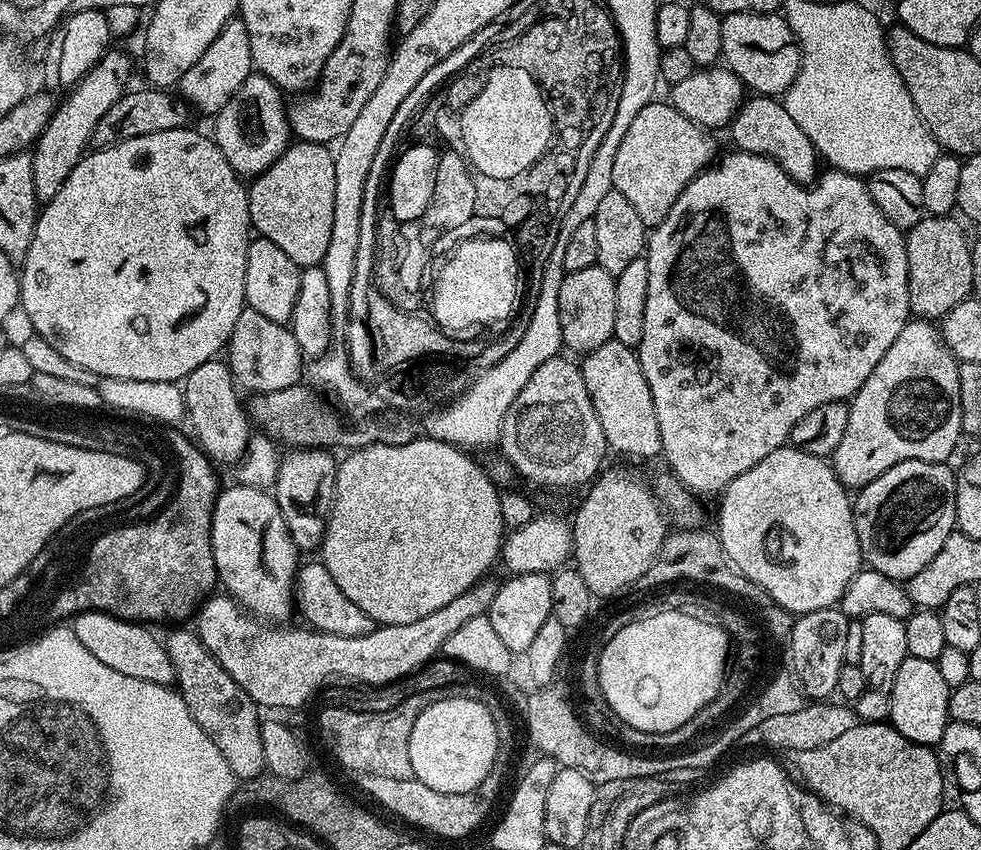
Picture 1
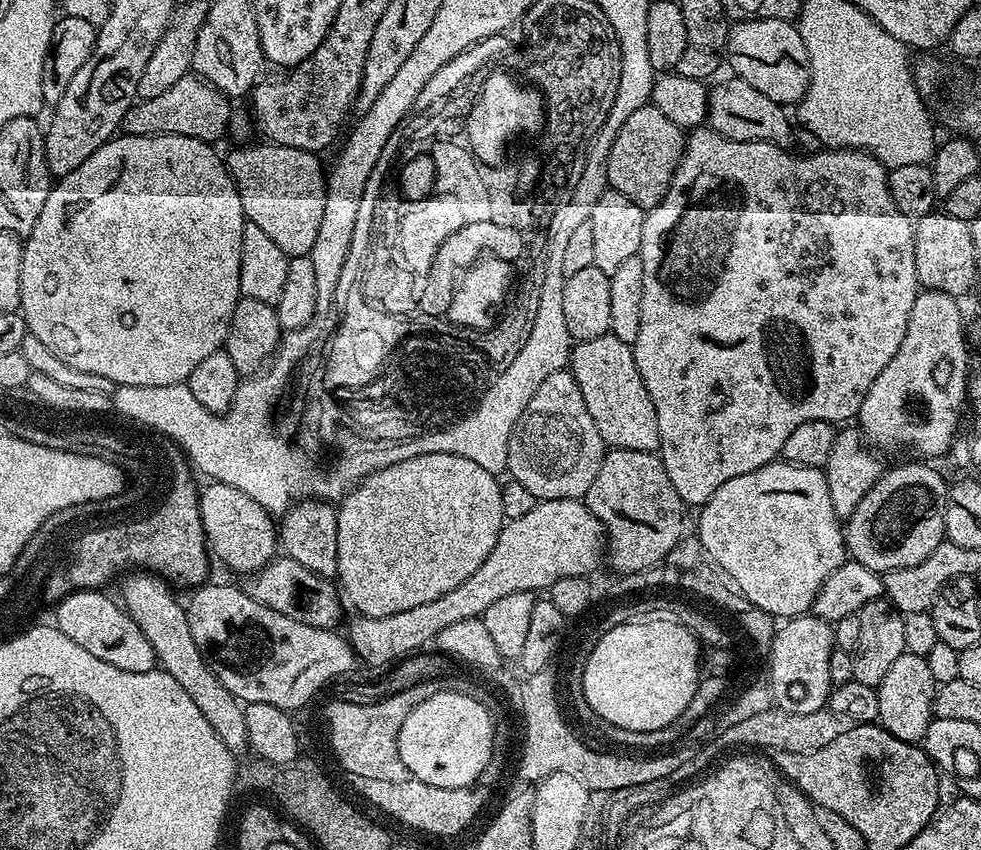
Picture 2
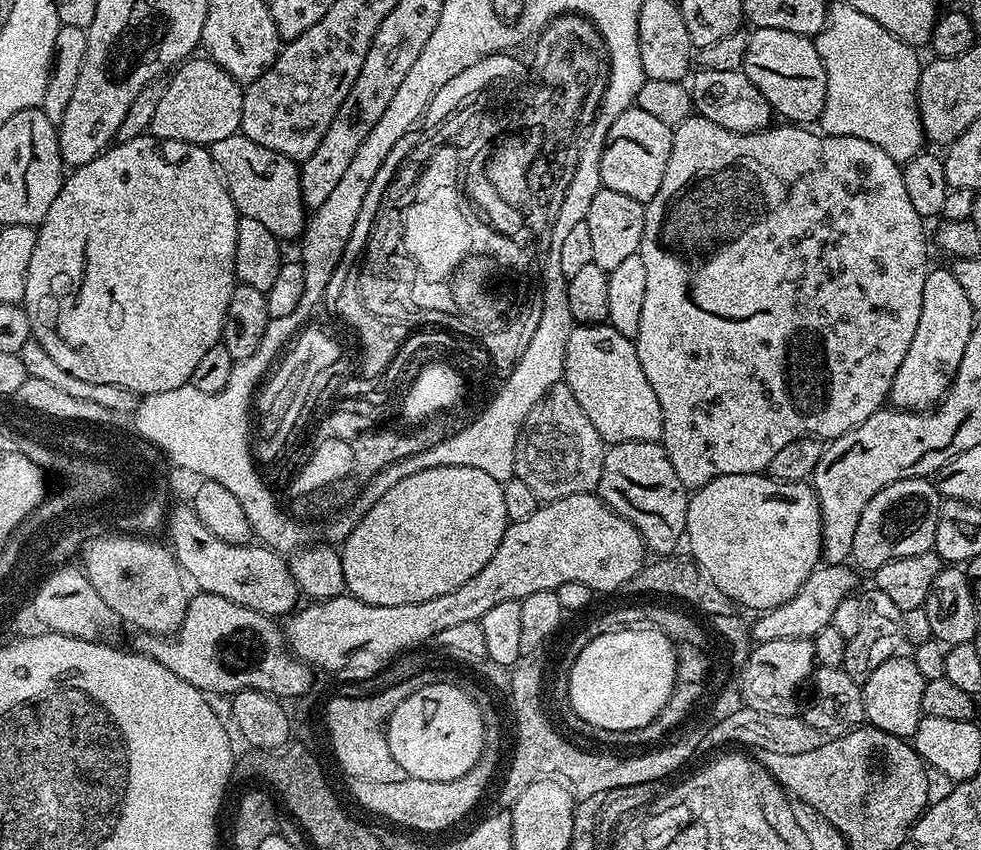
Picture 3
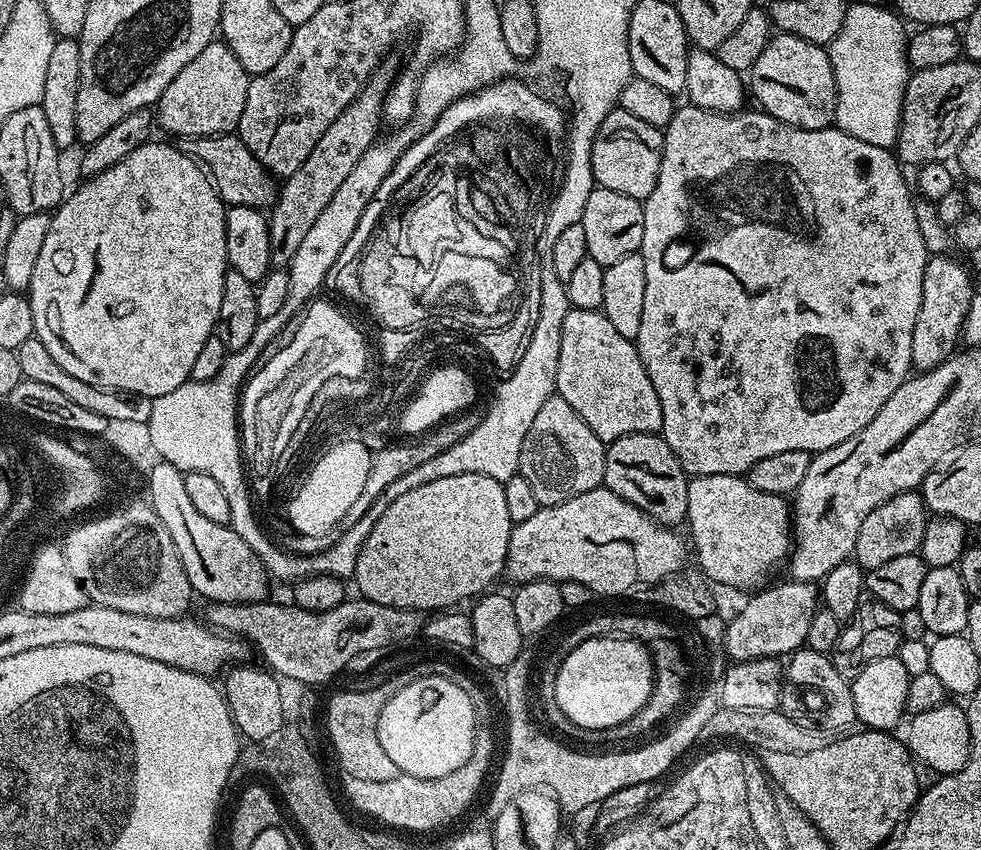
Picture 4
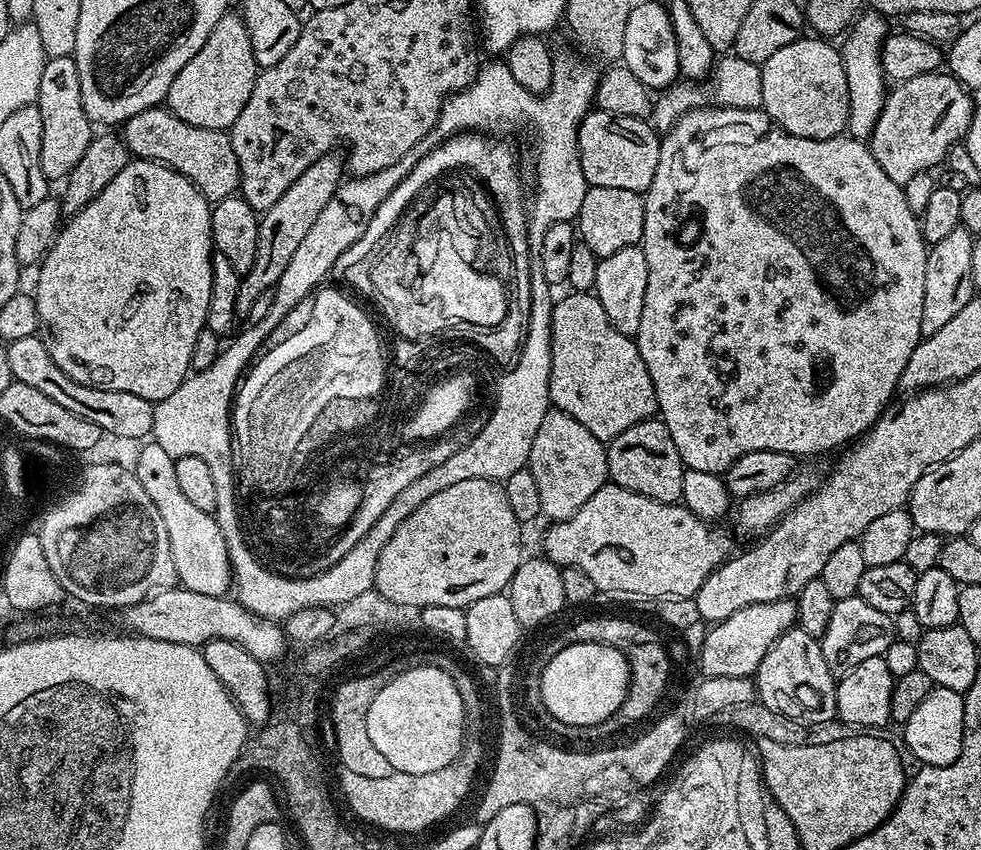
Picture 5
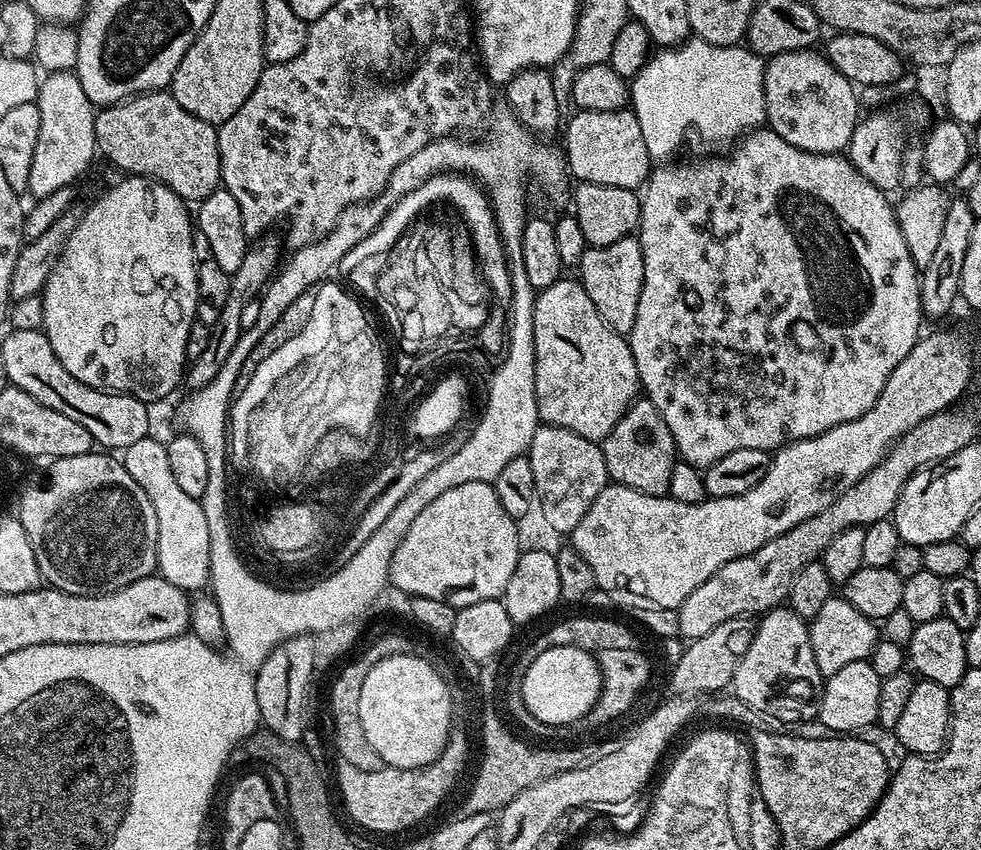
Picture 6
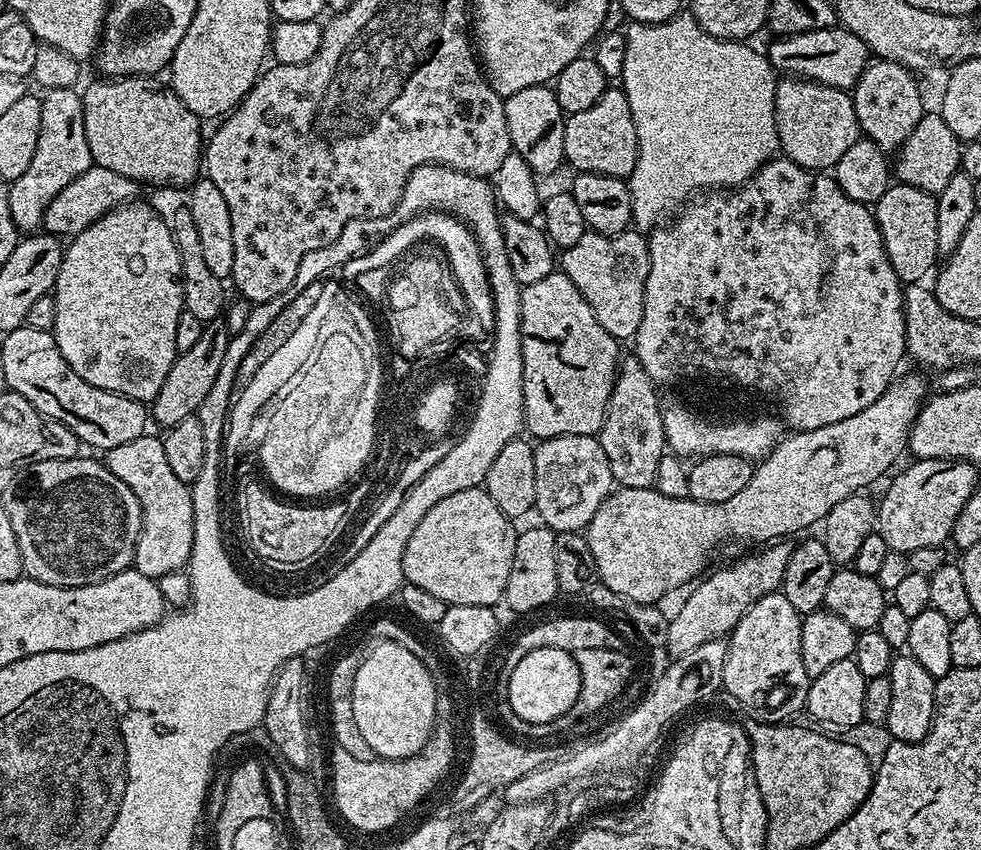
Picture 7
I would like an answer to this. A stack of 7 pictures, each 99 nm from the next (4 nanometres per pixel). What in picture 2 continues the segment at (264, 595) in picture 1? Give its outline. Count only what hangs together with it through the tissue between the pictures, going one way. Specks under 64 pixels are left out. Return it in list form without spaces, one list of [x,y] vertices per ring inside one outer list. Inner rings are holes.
[[[215,482],[205,485],[200,488],[200,513],[211,555],[236,572],[255,574],[265,568],[278,552],[277,521],[242,490]]]

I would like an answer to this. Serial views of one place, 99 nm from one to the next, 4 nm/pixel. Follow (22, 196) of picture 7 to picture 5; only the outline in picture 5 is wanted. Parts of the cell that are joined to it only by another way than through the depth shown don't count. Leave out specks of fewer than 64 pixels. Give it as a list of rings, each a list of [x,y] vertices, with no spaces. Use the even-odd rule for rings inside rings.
[[[49,56],[45,59],[35,106],[42,114],[42,174],[46,174],[50,182],[63,181],[81,160],[82,153],[86,151],[86,146],[90,146],[94,135],[94,125],[82,106],[82,82],[78,78],[78,66],[72,56]]]

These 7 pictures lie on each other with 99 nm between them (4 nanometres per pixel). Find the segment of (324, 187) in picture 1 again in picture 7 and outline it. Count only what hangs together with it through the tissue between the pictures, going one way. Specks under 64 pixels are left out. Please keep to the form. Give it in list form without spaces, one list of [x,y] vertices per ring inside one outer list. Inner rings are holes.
[[[151,75],[147,76],[122,76],[119,78],[99,78],[88,89],[83,89],[84,98],[84,121],[86,122],[86,142],[90,146],[93,164],[106,166],[106,170],[114,170],[118,174],[126,174],[126,178],[144,184],[185,184],[191,185],[202,172],[202,153],[206,147],[205,133],[200,133],[202,121],[199,116],[195,116],[188,107],[177,98],[171,87],[162,85]]]

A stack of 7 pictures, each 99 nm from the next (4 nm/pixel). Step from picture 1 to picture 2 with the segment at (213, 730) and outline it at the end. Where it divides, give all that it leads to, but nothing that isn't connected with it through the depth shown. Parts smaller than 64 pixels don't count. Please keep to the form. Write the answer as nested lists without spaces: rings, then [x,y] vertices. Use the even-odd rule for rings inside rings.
[[[136,570],[125,575],[123,580],[124,585],[120,588],[121,597],[119,596],[122,607],[130,614],[130,618],[134,618],[134,622],[138,622],[150,646],[154,646],[159,667],[166,674],[170,674],[170,678],[174,678],[174,682],[178,682],[178,686],[182,686],[186,694],[190,694],[194,706],[202,710],[202,718],[206,718],[206,722],[214,726],[214,734],[222,738],[222,742],[233,754],[245,751],[248,748],[248,735],[244,704],[237,700],[234,694],[230,694],[230,690],[226,690],[222,682],[218,682],[218,678],[202,658],[198,646],[194,646],[194,634],[190,634],[190,622],[185,605],[181,601],[179,604],[172,593],[175,591],[153,573]]]

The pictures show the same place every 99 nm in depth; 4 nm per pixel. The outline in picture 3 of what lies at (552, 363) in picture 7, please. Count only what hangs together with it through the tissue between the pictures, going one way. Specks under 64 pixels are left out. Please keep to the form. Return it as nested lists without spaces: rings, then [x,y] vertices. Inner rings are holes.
[[[611,324],[573,327],[570,342],[566,342],[563,383],[568,385],[570,394],[578,398],[578,406],[582,406],[605,445],[657,442],[663,437],[662,406],[658,406],[658,397],[646,379],[642,362],[638,362],[636,345],[618,334]]]

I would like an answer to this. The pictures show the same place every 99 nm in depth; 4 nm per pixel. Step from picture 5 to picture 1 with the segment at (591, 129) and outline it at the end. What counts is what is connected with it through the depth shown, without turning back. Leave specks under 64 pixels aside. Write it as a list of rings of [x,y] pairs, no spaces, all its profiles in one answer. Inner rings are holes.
[[[653,102],[642,106],[642,111],[635,116],[634,122],[630,122],[630,130],[626,130],[626,138],[622,138],[622,146],[618,146],[618,155],[614,158],[612,186],[622,194],[622,198],[626,198],[626,202],[630,202],[630,206],[634,206],[645,229],[651,230],[660,224],[662,218],[670,214],[670,206],[674,206],[674,202],[684,193],[686,185],[717,159],[716,140],[712,136],[715,135],[711,131],[686,118],[686,114],[682,114],[668,102]]]

